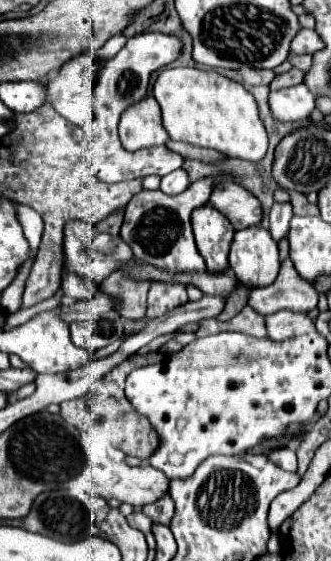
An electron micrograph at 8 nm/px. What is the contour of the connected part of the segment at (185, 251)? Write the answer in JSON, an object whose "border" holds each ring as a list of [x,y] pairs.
{"border":[[[215,175],[215,177],[203,177],[195,183],[191,183],[183,193],[179,195],[163,195],[161,189],[155,191],[141,191],[137,193],[125,207],[125,221],[121,227],[121,237],[125,243],[131,245],[133,255],[157,269],[171,271],[171,273],[183,273],[183,271],[203,271],[205,263],[199,255],[191,231],[191,213],[209,203],[209,197],[213,189],[221,183],[235,181],[231,175]]]}

